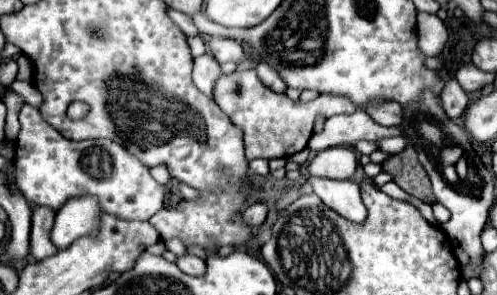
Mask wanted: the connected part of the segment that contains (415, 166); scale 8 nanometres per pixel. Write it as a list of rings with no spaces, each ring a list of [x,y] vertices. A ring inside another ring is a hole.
[[[407,146],[401,154],[391,156],[387,162],[383,162],[383,168],[393,176],[395,184],[401,186],[407,194],[423,202],[433,202],[431,180],[423,170],[417,158],[417,150],[413,146]]]

